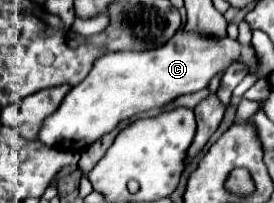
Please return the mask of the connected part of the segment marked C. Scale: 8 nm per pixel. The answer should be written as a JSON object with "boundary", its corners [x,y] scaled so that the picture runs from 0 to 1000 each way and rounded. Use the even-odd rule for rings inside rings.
{"boundary":[[[682,153],[639,163],[602,222],[588,222],[588,241],[376,271],[354,291],[325,369],[237,468],[223,527],[150,606],[142,695],[179,724],[296,744],[310,714],[412,645],[434,596],[478,586],[544,537],[580,537],[653,468],[748,438],[763,389],[821,350],[858,291],[887,300],[916,360],[938,330],[923,232],[887,232],[836,182],[755,192]]]}

